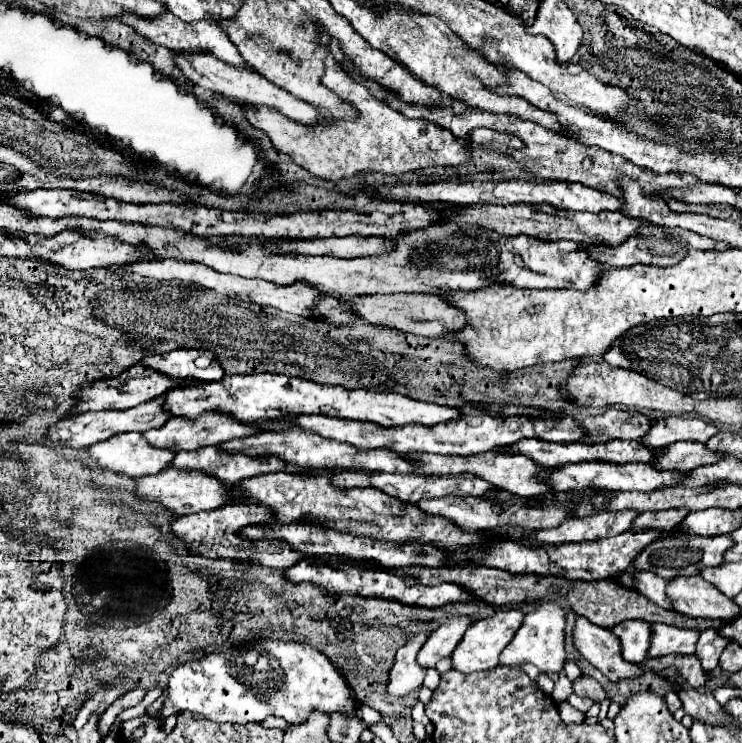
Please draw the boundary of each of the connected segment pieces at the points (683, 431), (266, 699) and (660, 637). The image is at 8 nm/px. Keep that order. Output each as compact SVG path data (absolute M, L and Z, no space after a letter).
M660 418L652 424L652 430L640 440L652 450L660 450L670 446L672 442L692 440L692 442L708 442L718 432L712 422L704 422L702 418Z
M254 638L238 648L206 654L204 658L180 664L168 678L164 706L158 718L190 710L216 722L248 724L266 716L280 716L290 724L306 722L312 710L352 712L358 708L352 690L332 662L308 644Z
M654 624L652 628L654 628L654 634L652 634L648 656L660 658L668 654L694 654L700 632L680 630L680 628L664 626L664 624Z

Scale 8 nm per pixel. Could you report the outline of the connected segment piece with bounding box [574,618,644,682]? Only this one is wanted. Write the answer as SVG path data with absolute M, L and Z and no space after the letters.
M586 618L576 620L574 646L592 666L602 670L610 682L636 678L644 672L642 666L622 660L620 640L608 628L594 626Z

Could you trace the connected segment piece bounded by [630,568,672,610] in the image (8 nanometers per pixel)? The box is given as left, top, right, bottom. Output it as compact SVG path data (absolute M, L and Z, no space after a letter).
M630 568L630 574L636 578L636 586L634 586L636 592L644 594L646 598L650 598L658 606L672 610L672 604L664 594L664 588L666 588L666 580L664 578L656 576L656 574L648 572L648 570L636 570L636 568Z

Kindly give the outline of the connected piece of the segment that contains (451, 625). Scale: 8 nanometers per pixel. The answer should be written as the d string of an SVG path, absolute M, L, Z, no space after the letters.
M458 616L458 618L448 620L440 628L436 628L430 634L428 642L422 646L422 650L418 652L418 662L424 668L434 668L442 656L450 656L452 650L460 644L470 622L472 620L468 616Z

